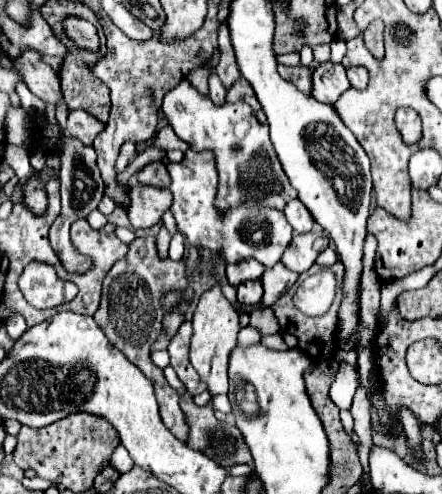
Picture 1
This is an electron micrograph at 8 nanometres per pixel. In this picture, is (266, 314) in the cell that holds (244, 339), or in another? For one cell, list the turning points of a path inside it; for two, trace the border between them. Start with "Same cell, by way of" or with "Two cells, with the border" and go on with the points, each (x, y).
Two cells, with the border (250, 325), (254, 326), (255, 328), (258, 328), (262, 335)

